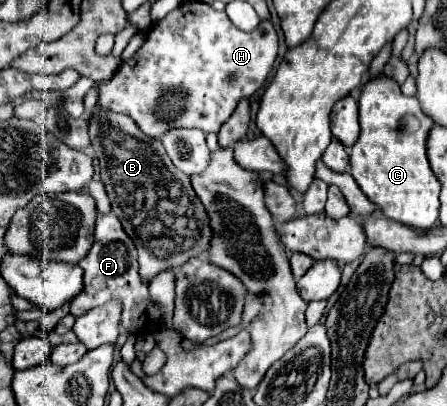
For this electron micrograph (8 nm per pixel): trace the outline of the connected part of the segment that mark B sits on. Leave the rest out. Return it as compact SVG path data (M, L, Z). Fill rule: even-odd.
M97 109L93 119L89 121L89 135L93 139L93 151L101 159L101 179L103 179L107 195L111 199L113 213L121 221L123 221L123 213L125 213L125 221L129 223L129 227L125 223L123 229L127 233L133 233L131 239L135 241L135 247L141 247L141 249L137 249L141 275L151 279L159 271L173 269L173 265L165 265L165 257L179 255L179 253L193 249L199 239L201 239L199 243L203 247L203 253L199 253L199 255L205 255L209 241L211 241L209 217L205 213L205 207L197 199L197 195L189 183L189 177L185 173L179 173L179 169L175 169L175 165L171 165L171 159L165 155L165 149L161 147L161 143L157 139L143 135L141 129L127 115L105 113L101 109ZM175 209L179 209L179 221L175 217L171 217L171 213ZM139 241L143 245L139 245ZM147 249L151 253L147 253ZM155 255L161 259L157 259Z

